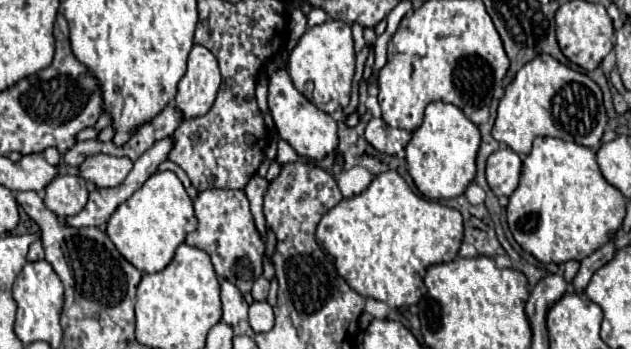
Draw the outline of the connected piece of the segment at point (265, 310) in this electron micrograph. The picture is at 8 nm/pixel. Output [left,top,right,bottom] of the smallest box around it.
[248,301,274,333]

